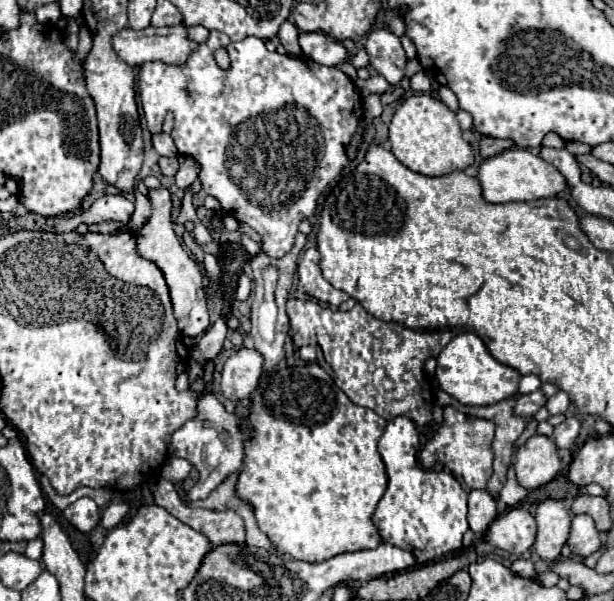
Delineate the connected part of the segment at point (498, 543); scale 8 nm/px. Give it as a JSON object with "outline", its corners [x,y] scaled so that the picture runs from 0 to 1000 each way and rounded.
{"outline":[[[844,844],[811,860],[798,874],[792,900],[827,920],[850,923],[870,907],[870,877],[873,877],[870,860],[857,847]]]}

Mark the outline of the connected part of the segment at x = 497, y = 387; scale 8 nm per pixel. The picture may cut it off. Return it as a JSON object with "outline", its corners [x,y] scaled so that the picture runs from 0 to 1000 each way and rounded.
{"outline":[[[752,554],[752,557],[743,557],[713,591],[713,611],[710,611],[707,631],[720,651],[746,664],[752,674],[788,677],[837,657],[847,637],[847,621],[808,601],[775,554]]]}

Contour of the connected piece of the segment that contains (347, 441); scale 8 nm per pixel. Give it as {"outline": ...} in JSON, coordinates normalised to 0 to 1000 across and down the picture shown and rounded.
{"outline":[[[505,604],[430,621],[410,654],[407,697],[417,727],[401,740],[397,780],[384,820],[414,840],[423,880],[456,920],[485,933],[515,937],[554,920],[609,913],[622,903],[622,890],[616,890],[606,864],[632,804],[629,774],[612,747],[616,730],[629,714],[629,700],[616,687],[570,671],[541,627],[518,611],[518,604]]]}

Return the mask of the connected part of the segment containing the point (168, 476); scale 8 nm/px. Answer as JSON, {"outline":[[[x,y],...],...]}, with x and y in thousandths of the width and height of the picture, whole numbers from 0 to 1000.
{"outline":[[[277,760],[264,780],[264,794],[277,804],[293,804],[309,790],[309,784],[313,784],[313,774],[303,764]]]}

